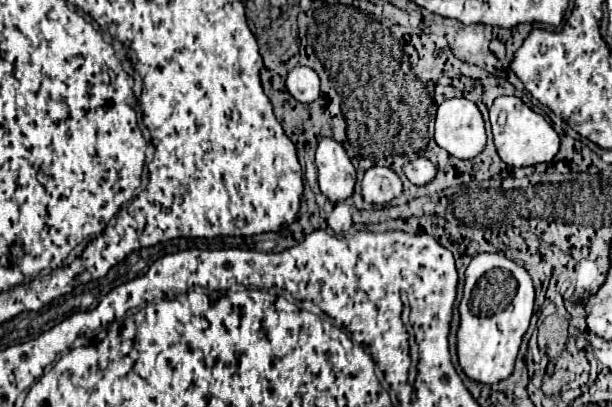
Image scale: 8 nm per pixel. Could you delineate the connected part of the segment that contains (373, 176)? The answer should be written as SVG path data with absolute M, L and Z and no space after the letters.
M371 167L365 171L361 191L367 203L383 205L401 195L401 179L387 167Z

